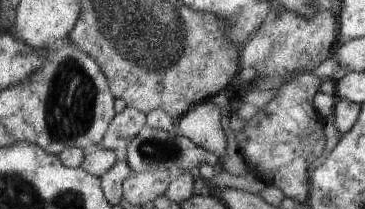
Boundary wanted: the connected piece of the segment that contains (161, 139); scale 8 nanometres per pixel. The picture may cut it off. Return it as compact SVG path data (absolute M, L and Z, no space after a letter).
M145 125L143 130L131 140L127 146L127 164L133 173L155 172L164 170L170 172L172 177L176 177L182 172L196 173L201 164L211 164L216 169L220 168L220 160L216 154L205 150L193 143L187 137L179 134L172 134L167 131L151 128Z

